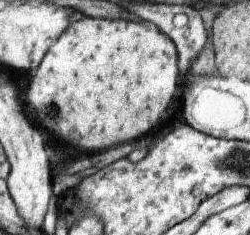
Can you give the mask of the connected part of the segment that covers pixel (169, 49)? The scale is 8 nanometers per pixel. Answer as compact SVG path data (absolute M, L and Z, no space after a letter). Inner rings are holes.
M84 17L70 23L44 55L27 87L26 102L54 141L62 140L84 152L108 150L141 138L158 124L174 98L178 67L175 41L147 21Z

